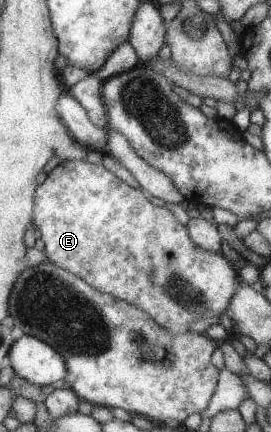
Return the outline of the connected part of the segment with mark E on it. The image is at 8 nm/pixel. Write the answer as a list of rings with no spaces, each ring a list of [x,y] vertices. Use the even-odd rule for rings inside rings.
[[[62,160],[59,165],[56,165],[49,173],[46,174],[44,181],[36,186],[34,190],[34,199],[32,207],[31,225],[38,229],[42,243],[44,243],[44,254],[54,265],[58,265],[65,269],[68,273],[72,273],[76,277],[85,281],[90,287],[98,289],[99,292],[110,294],[112,297],[120,301],[126,301],[128,305],[134,305],[136,309],[140,309],[146,313],[156,325],[160,325],[162,329],[166,329],[168,333],[196,333],[206,335],[206,329],[211,325],[220,323],[219,317],[222,313],[227,314],[228,301],[234,291],[236,291],[236,282],[240,280],[235,267],[221,252],[212,253],[200,249],[198,245],[189,238],[186,226],[165,206],[153,205],[144,197],[144,193],[137,189],[128,186],[125,182],[118,179],[112,172],[106,170],[102,164],[92,164],[87,160]]]

